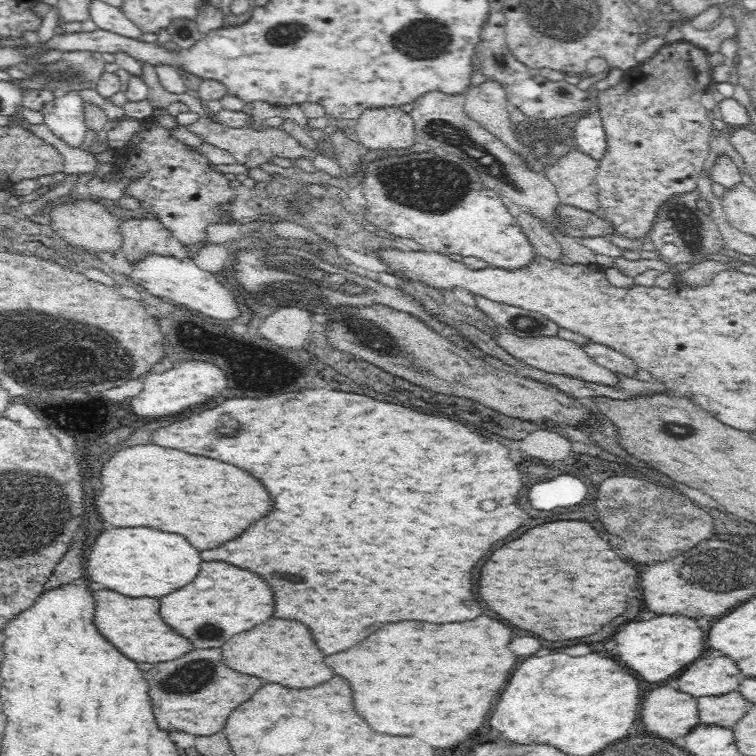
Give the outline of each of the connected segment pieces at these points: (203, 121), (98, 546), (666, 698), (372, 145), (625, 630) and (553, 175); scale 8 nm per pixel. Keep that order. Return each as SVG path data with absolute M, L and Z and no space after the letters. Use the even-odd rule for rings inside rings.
M201 117L196 123L186 126L187 130L196 134L199 138L212 146L217 146L219 149L227 150L234 158L246 167L257 167L271 158L278 156L286 158L300 158L306 156L308 150L297 140L288 146L286 142L280 146L280 140L286 140L284 132L276 127L266 128L262 131L253 131L249 126L243 128L230 128L223 125L219 120L212 120L208 117ZM270 150L278 150L278 152L270 152Z
M110 528L98 534L86 552L84 578L124 596L158 598L192 580L198 566L196 550L176 534L152 528Z
M660 686L646 692L639 702L640 726L652 734L652 737L668 741L677 741L682 738L693 726L700 724L697 721L697 708L694 696L684 694L672 686Z
M407 108L366 110L352 125L356 142L363 151L404 150L415 144L414 125Z
M654 616L620 626L612 636L618 662L634 672L644 682L671 680L700 656L704 650L704 632L690 618L682 616Z
M570 149L566 156L558 158L554 164L540 168L555 186L560 204L591 213L599 208L598 188L595 185L596 160Z

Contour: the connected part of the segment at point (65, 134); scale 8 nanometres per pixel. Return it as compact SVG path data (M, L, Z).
M78 92L59 93L56 99L44 104L39 111L44 116L46 129L60 142L63 142L70 148L79 148L82 142L84 142L88 127L85 125L84 101Z

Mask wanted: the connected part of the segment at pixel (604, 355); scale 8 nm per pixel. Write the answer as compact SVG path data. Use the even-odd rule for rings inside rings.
M590 340L582 349L600 366L615 372L618 376L636 378L637 364L624 354Z

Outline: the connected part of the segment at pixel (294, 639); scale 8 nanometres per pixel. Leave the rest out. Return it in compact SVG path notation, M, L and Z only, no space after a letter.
M268 618L266 622L246 630L242 634L234 634L228 642L220 646L222 662L242 674L256 676L266 682L276 682L286 688L300 686L316 686L316 682L324 682L324 678L332 678L332 670L320 662L322 654L312 646L312 638L308 638L308 628L300 622L284 622L280 618Z

